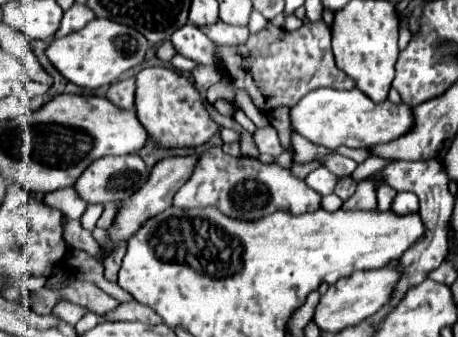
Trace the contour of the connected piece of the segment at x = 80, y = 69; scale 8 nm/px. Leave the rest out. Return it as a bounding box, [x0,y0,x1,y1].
[46,18,148,90]

